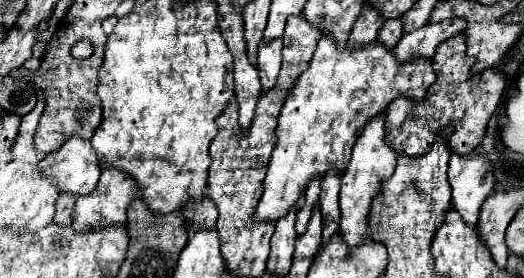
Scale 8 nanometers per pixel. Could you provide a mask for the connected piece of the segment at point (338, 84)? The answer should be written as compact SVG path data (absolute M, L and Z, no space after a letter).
M323 34L309 68L301 72L281 108L277 144L267 166L255 220L275 222L285 216L287 210L295 206L311 176L323 176L331 166L337 166L343 172L365 122L385 110L399 94L421 100L435 76L429 58L399 62L395 52L383 42L373 40L369 46L349 50L347 46L339 48L333 34Z

